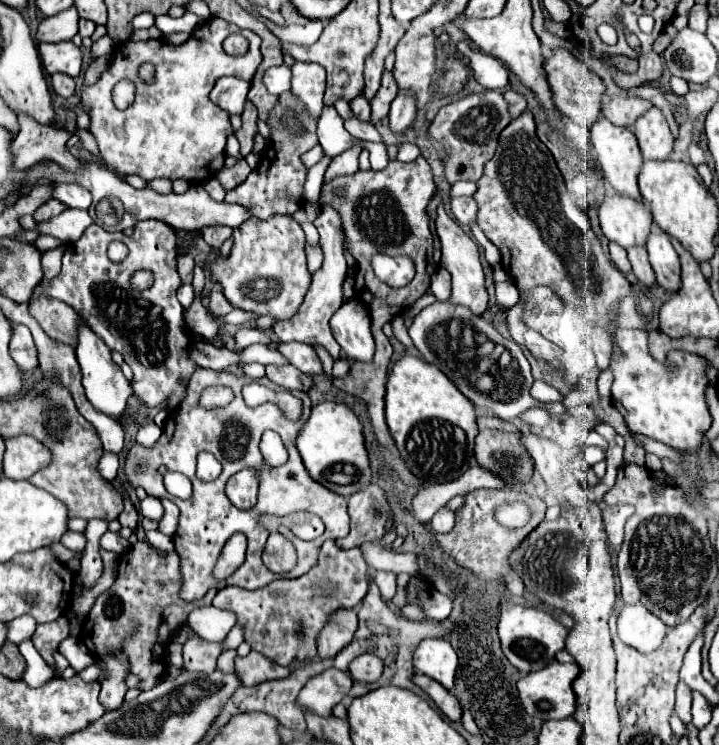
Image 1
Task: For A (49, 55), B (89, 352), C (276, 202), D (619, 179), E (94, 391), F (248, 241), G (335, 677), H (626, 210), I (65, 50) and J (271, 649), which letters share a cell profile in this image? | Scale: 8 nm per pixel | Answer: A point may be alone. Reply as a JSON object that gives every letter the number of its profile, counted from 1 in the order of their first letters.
{"A":1,"B":2,"C":3,"D":4,"E":2,"F":5,"G":6,"H":7,"I":1,"J":8}

